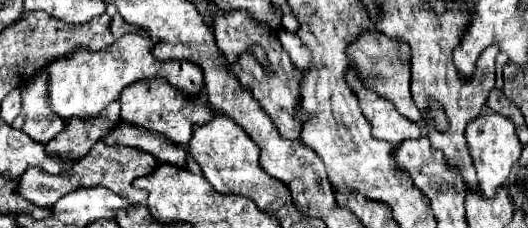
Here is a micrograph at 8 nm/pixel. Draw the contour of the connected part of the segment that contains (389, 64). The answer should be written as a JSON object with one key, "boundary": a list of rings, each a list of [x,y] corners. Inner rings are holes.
{"boundary":[[[367,32],[363,36],[359,36],[359,40],[355,40],[355,44],[351,44],[351,64],[355,64],[355,70],[361,74],[361,78],[365,80],[365,84],[375,90],[379,96],[391,100],[399,112],[403,116],[407,116],[411,122],[417,124],[427,124],[433,122],[435,128],[439,132],[443,132],[443,128],[449,126],[449,120],[443,112],[443,108],[431,100],[431,104],[427,106],[427,110],[419,110],[417,104],[413,102],[411,96],[411,52],[409,46],[405,42],[399,42],[395,38],[387,38],[381,32]]]}

